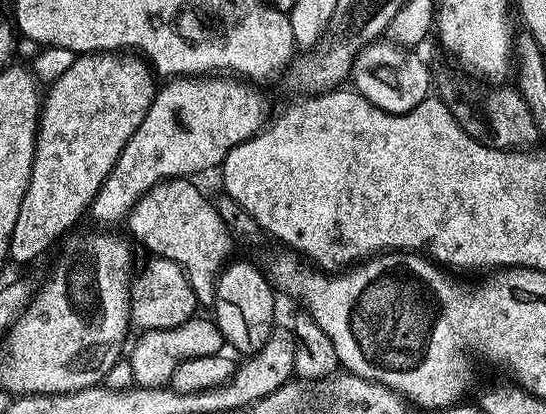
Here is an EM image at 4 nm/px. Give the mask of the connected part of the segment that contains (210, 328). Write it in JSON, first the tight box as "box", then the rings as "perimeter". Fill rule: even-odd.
{"box":[128,317,225,388],"perimeter":[[[195,317],[170,330],[143,332],[138,337],[140,339],[137,341],[132,353],[128,355],[135,384],[144,388],[167,386],[172,373],[176,371],[176,365],[180,365],[192,357],[219,354],[225,346],[225,339],[220,333],[217,324],[209,318],[206,319]]]}

